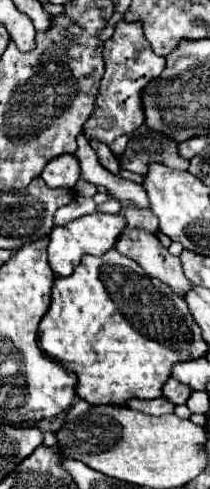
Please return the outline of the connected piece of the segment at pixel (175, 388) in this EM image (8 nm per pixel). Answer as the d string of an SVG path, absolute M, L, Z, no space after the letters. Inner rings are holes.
M173 378L163 388L163 396L173 404L185 404L187 398L191 396L191 392L193 390L187 384L181 384L179 380L173 380Z

